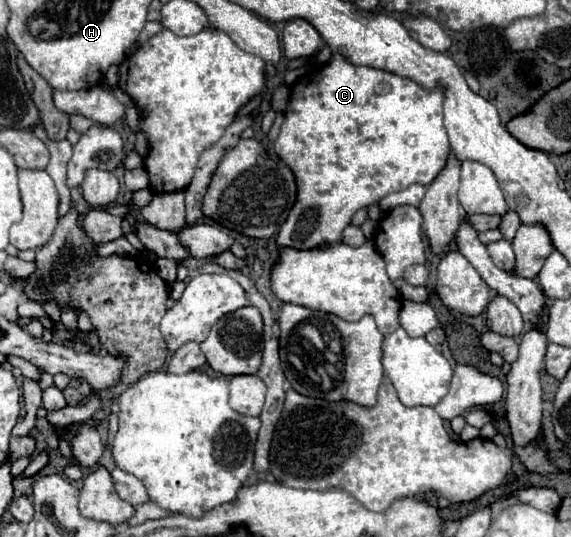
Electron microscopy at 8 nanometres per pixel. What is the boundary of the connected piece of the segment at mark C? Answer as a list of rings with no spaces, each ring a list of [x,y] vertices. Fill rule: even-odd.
[[[334,53],[326,65],[308,71],[304,77],[306,79],[298,79],[292,85],[290,111],[286,111],[280,135],[274,143],[276,155],[292,169],[298,185],[296,203],[280,227],[276,241],[278,245],[296,249],[342,241],[342,231],[350,225],[358,209],[378,203],[384,195],[402,191],[412,183],[428,187],[446,165],[446,155],[450,153],[442,123],[444,93],[440,89],[426,91],[412,79],[374,67],[352,65],[340,53]]]

